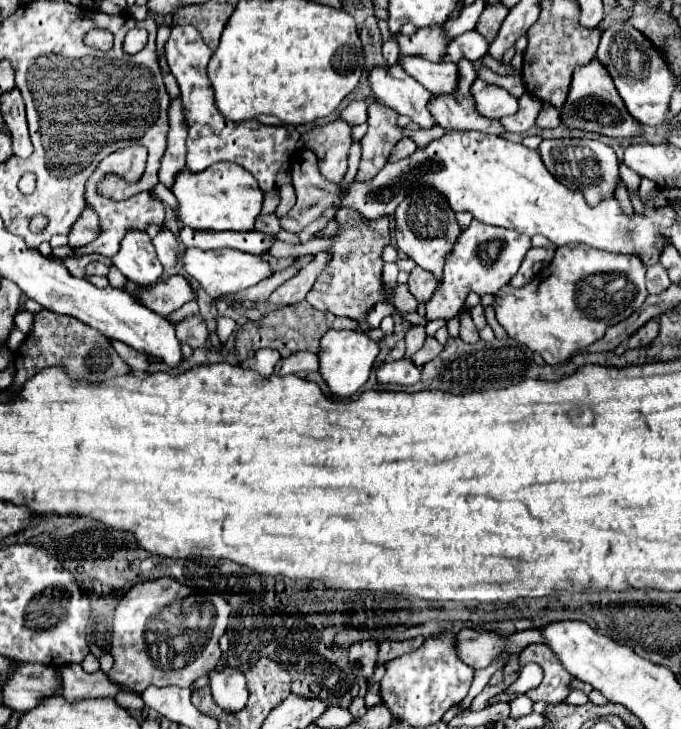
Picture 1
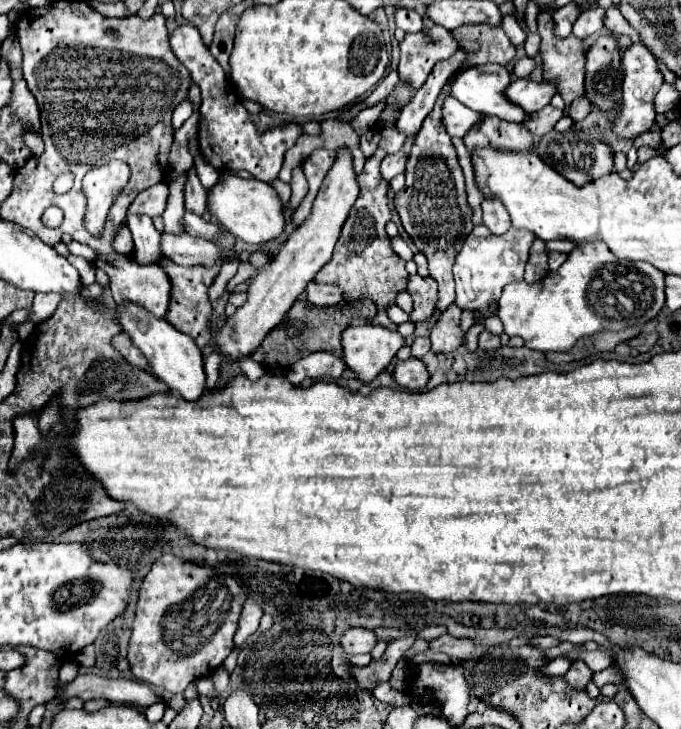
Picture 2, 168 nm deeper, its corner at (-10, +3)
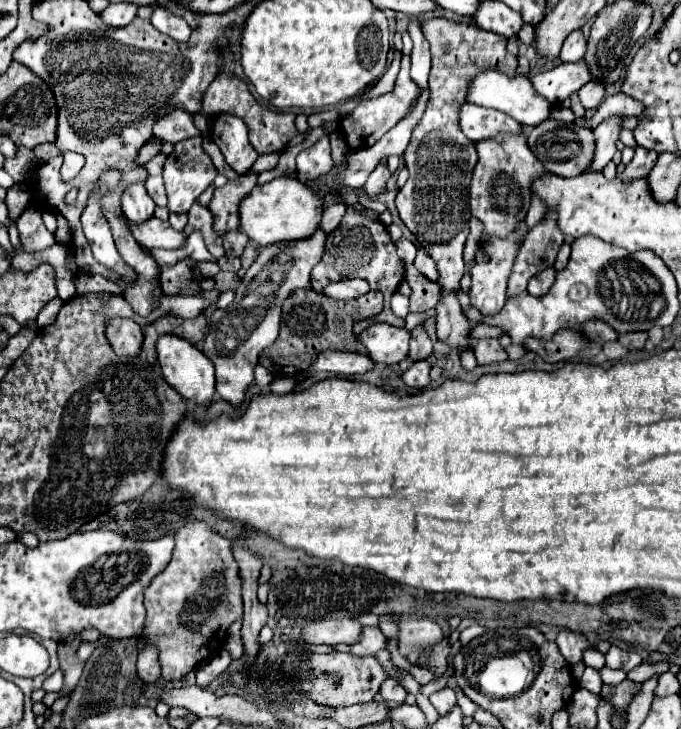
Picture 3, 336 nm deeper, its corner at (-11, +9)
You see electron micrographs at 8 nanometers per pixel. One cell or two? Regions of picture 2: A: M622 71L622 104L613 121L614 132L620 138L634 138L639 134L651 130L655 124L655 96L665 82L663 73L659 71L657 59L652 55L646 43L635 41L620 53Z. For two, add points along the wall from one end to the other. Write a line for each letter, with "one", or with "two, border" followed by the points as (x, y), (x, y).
A: one

